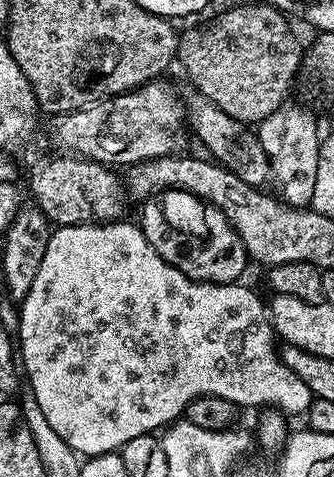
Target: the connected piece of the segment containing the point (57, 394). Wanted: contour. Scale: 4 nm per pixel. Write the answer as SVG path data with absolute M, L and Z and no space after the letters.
M126 221L57 227L48 240L48 249L44 252L44 261L36 271L36 280L32 280L32 288L28 288L28 296L20 304L16 331L20 366L24 371L25 381L26 378L30 381L29 393L36 396L36 404L40 404L44 417L48 419L48 424L52 424L52 428L56 428L56 433L64 436L64 440L79 456L113 454L121 451L128 440L136 440L136 436L154 434L169 427L185 415L187 404L200 396L220 396L239 408L260 406L259 408L279 410L286 416L305 415L316 395L308 388L308 384L304 384L304 380L300 380L300 376L296 376L296 372L292 372L292 368L284 365L276 346L274 350L276 335L270 325L268 306L265 301L258 299L257 292L238 282L193 282L188 276L184 276L184 272L180 272L158 255L156 248L148 244L141 225L134 223L133 226Z

